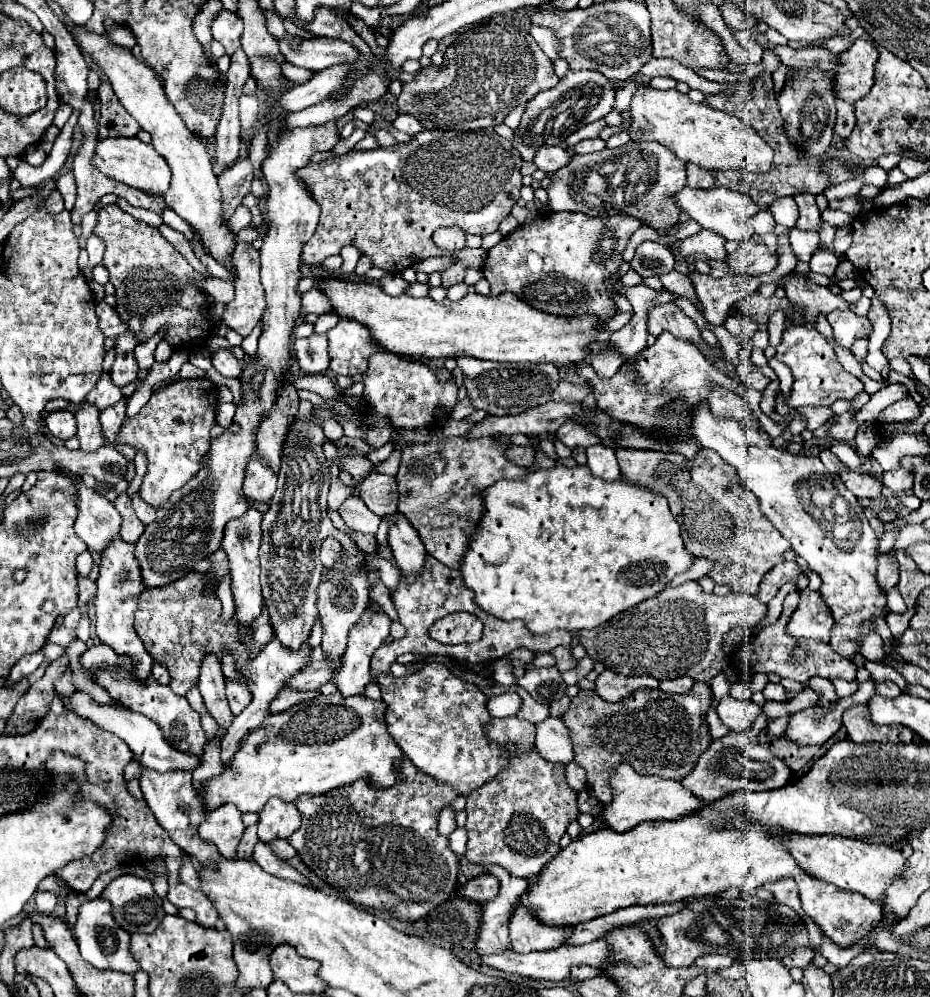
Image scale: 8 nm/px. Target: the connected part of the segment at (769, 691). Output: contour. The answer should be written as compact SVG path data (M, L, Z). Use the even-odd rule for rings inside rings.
M768 682L766 688L762 690L762 694L766 696L766 700L776 700L776 702L784 702L786 698L786 690L782 684L774 684L774 682Z

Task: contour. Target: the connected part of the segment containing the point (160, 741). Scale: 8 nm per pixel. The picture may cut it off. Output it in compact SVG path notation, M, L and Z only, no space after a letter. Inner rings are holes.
M74 692L72 696L60 696L60 694L56 694L56 696L62 700L64 708L76 712L78 716L82 716L82 718L98 724L100 728L116 734L118 738L122 738L128 744L128 748L134 752L134 756L146 768L152 768L152 770L158 770L158 772L168 772L168 770L194 770L200 764L198 756L192 756L192 754L186 754L186 752L178 752L176 748L172 748L164 740L158 724L154 724L152 720L148 720L142 714L130 712L130 710L126 710L122 706L102 706L102 704L96 704L96 700L88 692Z

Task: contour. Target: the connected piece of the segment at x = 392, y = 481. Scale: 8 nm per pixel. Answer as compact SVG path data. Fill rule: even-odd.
M374 474L374 476L366 478L366 482L360 486L360 498L380 518L394 514L396 504L398 504L396 476Z

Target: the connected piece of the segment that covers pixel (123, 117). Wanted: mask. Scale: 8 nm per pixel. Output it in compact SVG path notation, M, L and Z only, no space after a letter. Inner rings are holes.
M100 86L98 100L100 100L100 120L98 120L100 138L136 136L140 132L140 126L126 112L126 108L122 108L120 100L116 98L116 94L110 86Z

